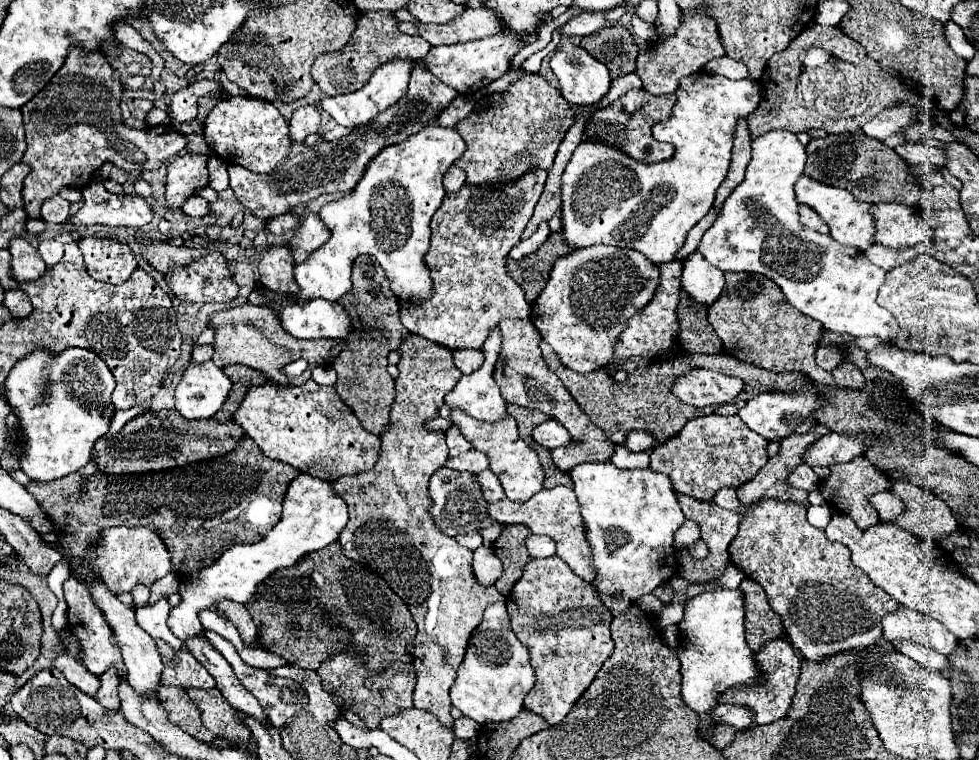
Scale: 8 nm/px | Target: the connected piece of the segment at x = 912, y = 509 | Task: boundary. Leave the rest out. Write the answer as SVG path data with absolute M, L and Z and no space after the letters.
M897 480L891 486L893 494L899 494L905 502L905 512L893 524L907 528L907 532L925 540L937 540L957 530L957 522L945 502L927 490L913 486L911 482Z

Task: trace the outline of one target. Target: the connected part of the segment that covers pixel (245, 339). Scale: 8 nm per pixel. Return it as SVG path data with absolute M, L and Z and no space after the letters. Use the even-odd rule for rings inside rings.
M243 304L223 312L215 312L209 318L209 328L215 330L215 340L213 340L215 352L211 360L219 368L225 368L227 364L251 366L267 374L269 380L279 382L283 386L305 384L311 378L311 370L315 366L331 366L333 360L339 356L339 350L343 350L343 340L297 340L297 338L291 338L291 334L283 334L283 328L279 326L279 322L275 322L275 314L271 314L267 306ZM299 358L307 360L309 368L295 378L283 374L283 366Z

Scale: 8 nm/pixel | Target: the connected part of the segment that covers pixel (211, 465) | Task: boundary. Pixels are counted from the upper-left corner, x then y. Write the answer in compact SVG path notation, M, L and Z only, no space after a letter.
M245 438L237 450L225 454L215 460L205 460L199 464L159 470L159 472L145 472L145 474L101 474L95 472L87 478L87 486L81 486L81 474L69 474L67 478L55 482L31 482L27 490L39 500L39 504L49 512L49 518L55 522L61 534L61 542L65 552L77 558L95 558L89 548L93 542L103 534L103 530L127 524L127 526L151 526L167 544L171 552L171 572L179 576L179 580L193 580L193 576L211 566L225 548L233 544L253 544L267 536L267 532L279 522L281 518L281 504L283 496L291 484L291 480L299 472L293 466L287 466L279 460L271 460L263 456L259 446Z

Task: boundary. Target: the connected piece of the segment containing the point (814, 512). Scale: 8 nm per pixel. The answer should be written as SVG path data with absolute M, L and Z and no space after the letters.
M821 504L821 506L811 506L809 512L807 512L807 516L809 516L809 522L813 526L817 526L817 528L823 530L829 524L829 520L831 520L833 514L831 514L831 508L827 504Z

